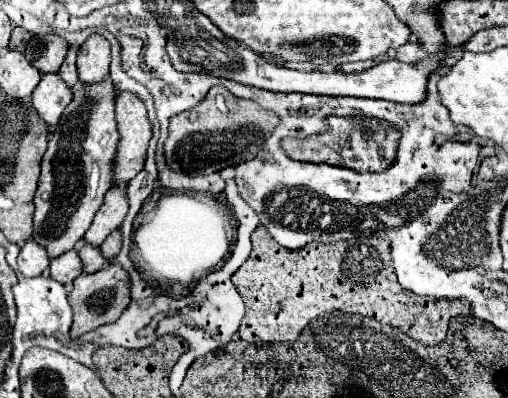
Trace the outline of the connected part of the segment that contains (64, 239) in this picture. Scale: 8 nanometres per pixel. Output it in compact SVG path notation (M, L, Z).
M107 77L99 85L85 85L75 91L41 161L41 177L35 193L33 241L45 247L49 259L71 251L89 229L103 195L111 189L115 143L119 141L115 121L115 89Z

